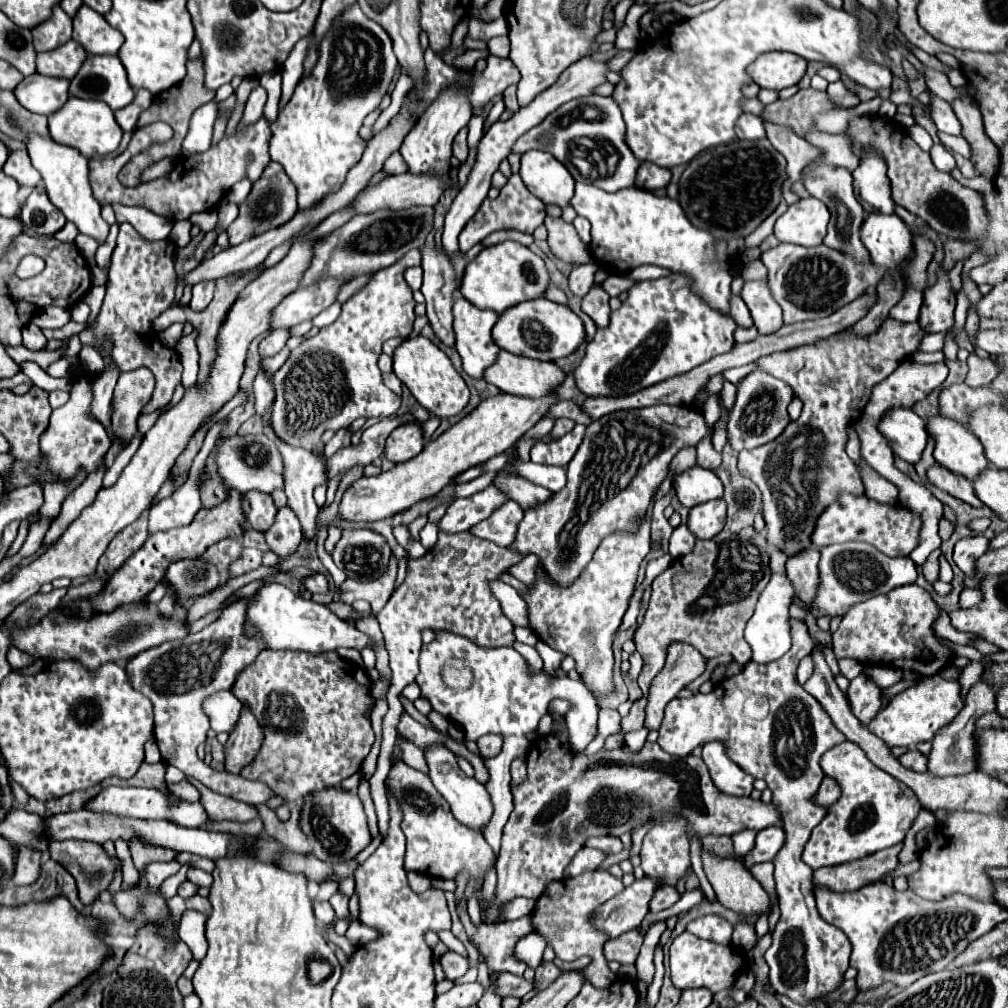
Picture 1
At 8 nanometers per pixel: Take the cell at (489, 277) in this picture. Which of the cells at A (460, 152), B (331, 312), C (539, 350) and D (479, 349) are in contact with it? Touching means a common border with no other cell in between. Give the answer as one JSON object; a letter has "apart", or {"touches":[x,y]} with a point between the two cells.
{"A":"apart","B":"apart","C":{"touches":[520,303]},"D":{"touches":[479,307]}}

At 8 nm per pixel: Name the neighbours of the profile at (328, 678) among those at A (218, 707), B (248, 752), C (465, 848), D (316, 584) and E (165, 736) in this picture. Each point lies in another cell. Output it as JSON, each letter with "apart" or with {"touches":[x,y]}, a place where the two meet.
{"A":{"touches":[235,696]},"B":{"touches":[264,732]},"C":"apart","D":"apart","E":{"touches":[257,781]}}

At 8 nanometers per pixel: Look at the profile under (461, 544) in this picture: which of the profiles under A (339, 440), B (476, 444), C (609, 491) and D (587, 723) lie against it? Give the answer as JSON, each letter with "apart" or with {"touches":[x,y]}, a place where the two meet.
{"A":"apart","B":"apart","C":{"touches":[513,552]},"D":{"touches":[472,639]}}

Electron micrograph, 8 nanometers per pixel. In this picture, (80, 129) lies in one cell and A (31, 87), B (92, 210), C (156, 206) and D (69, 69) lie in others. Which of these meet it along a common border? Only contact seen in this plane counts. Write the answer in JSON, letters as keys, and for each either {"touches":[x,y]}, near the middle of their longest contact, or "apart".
{"A":{"touches":[61,107]},"B":{"touches":[70,146]},"C":{"touches":[102,156]},"D":"apart"}

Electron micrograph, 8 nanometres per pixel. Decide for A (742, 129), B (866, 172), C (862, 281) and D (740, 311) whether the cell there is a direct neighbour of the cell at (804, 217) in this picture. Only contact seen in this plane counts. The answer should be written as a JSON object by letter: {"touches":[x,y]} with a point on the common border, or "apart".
{"A":"apart","B":"apart","C":{"touches":[801,245]},"D":"apart"}

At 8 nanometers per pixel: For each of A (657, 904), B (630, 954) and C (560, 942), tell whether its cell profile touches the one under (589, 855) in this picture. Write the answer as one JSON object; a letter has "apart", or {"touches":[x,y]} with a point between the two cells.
{"A":"apart","B":"apart","C":{"touches":[580,873]}}

